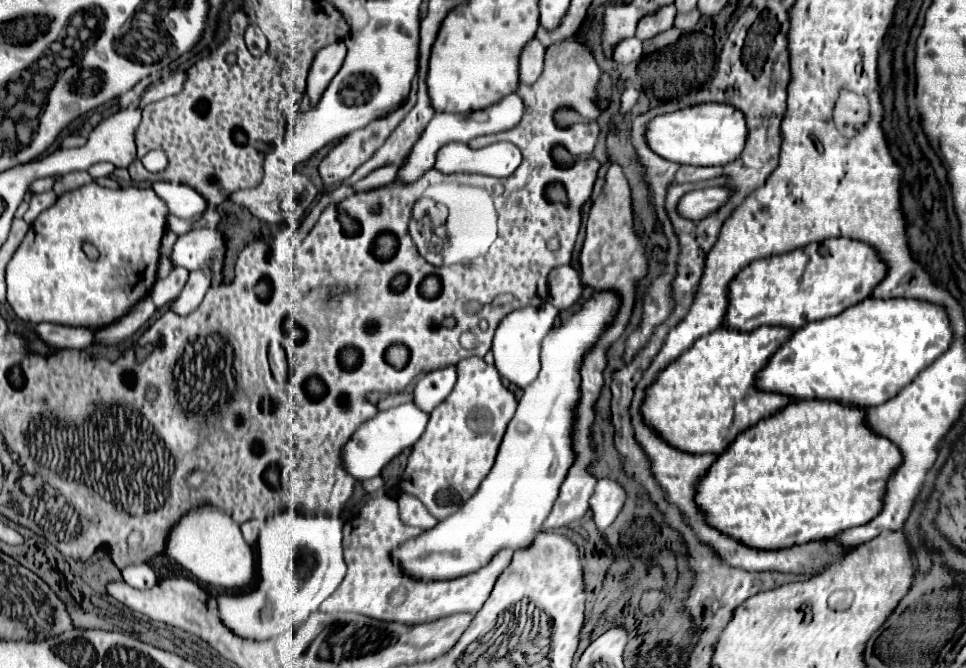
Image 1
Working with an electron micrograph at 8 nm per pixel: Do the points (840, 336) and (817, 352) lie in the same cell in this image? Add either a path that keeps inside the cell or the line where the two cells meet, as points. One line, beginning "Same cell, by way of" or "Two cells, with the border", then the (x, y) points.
Same cell, by way of (823, 342)

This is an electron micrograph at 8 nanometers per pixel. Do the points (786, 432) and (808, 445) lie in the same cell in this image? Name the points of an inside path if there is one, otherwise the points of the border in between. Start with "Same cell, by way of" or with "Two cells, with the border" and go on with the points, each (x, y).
Same cell, by way of (798, 433)

